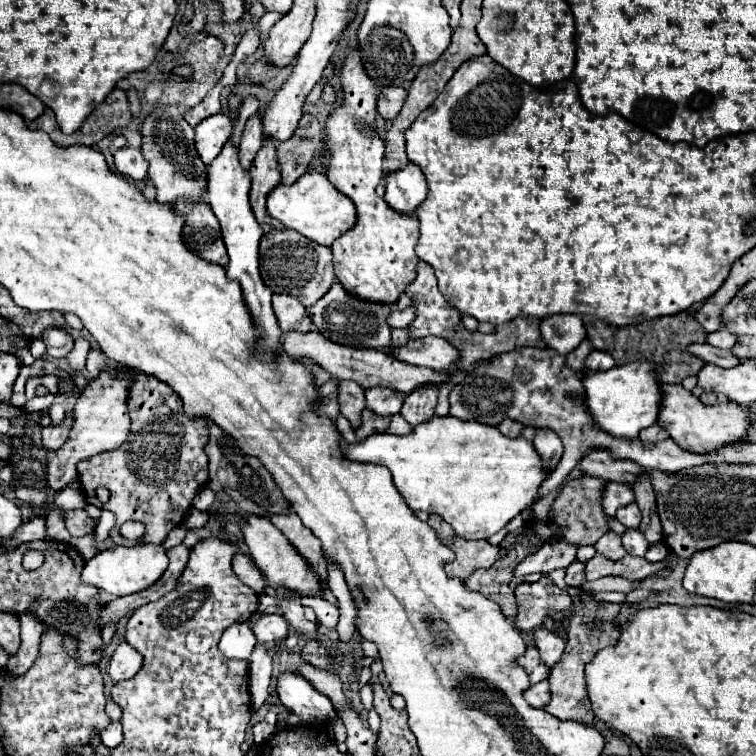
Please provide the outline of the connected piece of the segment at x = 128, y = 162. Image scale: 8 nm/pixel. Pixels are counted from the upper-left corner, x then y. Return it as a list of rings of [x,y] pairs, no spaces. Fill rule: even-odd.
[[[134,147],[116,149],[114,163],[116,163],[116,171],[132,181],[142,181],[148,175],[148,163],[140,149],[134,149]]]

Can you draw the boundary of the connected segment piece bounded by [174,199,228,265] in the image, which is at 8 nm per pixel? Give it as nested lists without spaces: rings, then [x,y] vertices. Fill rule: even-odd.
[[[182,199],[174,205],[174,209],[186,217],[182,239],[188,249],[196,251],[196,255],[202,259],[226,265],[226,249],[212,207],[204,199],[202,203],[190,203],[190,199]]]

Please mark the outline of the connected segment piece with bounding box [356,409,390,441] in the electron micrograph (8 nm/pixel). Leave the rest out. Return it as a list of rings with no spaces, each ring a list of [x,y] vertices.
[[[364,409],[362,415],[362,425],[356,429],[356,437],[358,441],[374,435],[374,433],[384,433],[386,427],[390,425],[390,417],[382,417],[382,415],[374,415],[374,411]]]

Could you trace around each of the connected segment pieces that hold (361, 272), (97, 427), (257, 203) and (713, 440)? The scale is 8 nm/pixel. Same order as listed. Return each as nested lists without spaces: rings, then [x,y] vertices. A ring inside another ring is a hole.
[[[352,49],[344,59],[340,81],[344,97],[336,111],[328,117],[328,139],[322,141],[322,149],[328,151],[324,157],[330,161],[326,177],[340,193],[352,199],[358,211],[358,223],[330,247],[334,255],[334,275],[346,293],[352,293],[358,299],[366,299],[370,303],[396,303],[416,277],[416,265],[420,259],[414,253],[414,247],[420,237],[420,223],[414,215],[406,217],[390,209],[390,205],[374,191],[382,179],[384,141],[378,139],[374,131],[376,85],[366,75],[358,49]]]
[[[128,371],[122,379],[112,379],[108,373],[100,373],[98,379],[94,379],[78,397],[74,407],[74,425],[70,429],[68,441],[56,449],[46,451],[46,467],[48,467],[48,487],[52,491],[60,491],[76,481],[76,465],[84,459],[90,459],[102,451],[112,451],[120,447],[130,433],[130,417],[126,409],[128,399],[128,387],[132,377],[136,377],[134,371]]]
[[[266,139],[262,149],[258,151],[252,167],[250,167],[250,177],[252,177],[252,189],[250,189],[250,207],[256,215],[258,223],[266,223],[274,229],[284,229],[276,219],[270,219],[266,215],[266,195],[280,183],[280,171],[276,163],[276,143]]]
[[[664,385],[664,401],[658,415],[658,425],[670,433],[670,437],[686,451],[690,453],[714,453],[720,447],[726,445],[740,445],[748,439],[748,427],[752,423],[750,409],[738,405],[738,403],[716,403],[716,405],[704,405],[700,399],[696,399],[690,391],[686,391],[682,385]]]

